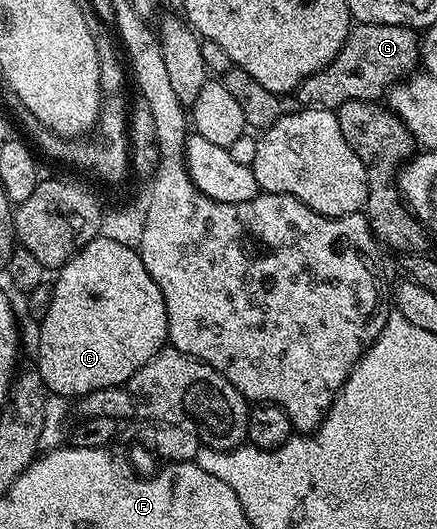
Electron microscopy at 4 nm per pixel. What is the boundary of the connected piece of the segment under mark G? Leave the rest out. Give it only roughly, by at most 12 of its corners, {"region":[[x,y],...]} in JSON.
{"region":[[355,23],[299,105],[374,102],[419,64],[414,28]]}

